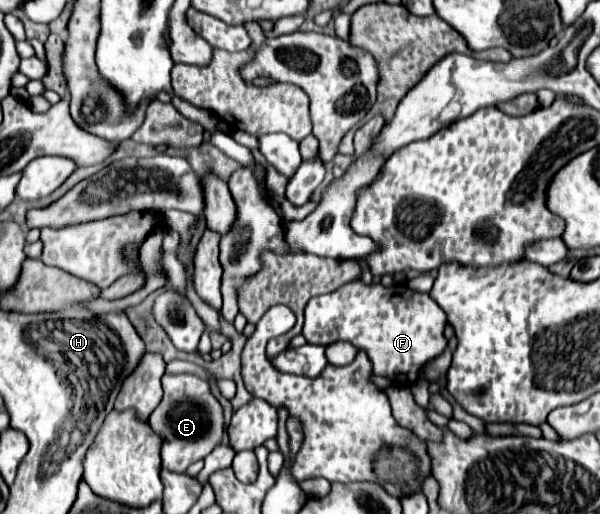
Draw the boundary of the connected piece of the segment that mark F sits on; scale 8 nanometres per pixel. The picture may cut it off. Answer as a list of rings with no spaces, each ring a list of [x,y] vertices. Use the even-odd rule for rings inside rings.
[[[360,280],[348,282],[342,288],[312,298],[304,310],[302,334],[310,344],[328,346],[338,340],[346,340],[356,348],[368,352],[374,364],[374,374],[386,376],[396,384],[412,386],[418,380],[422,366],[446,350],[448,340],[444,336],[446,314],[424,292],[414,292],[404,284],[398,286],[366,286]]]

